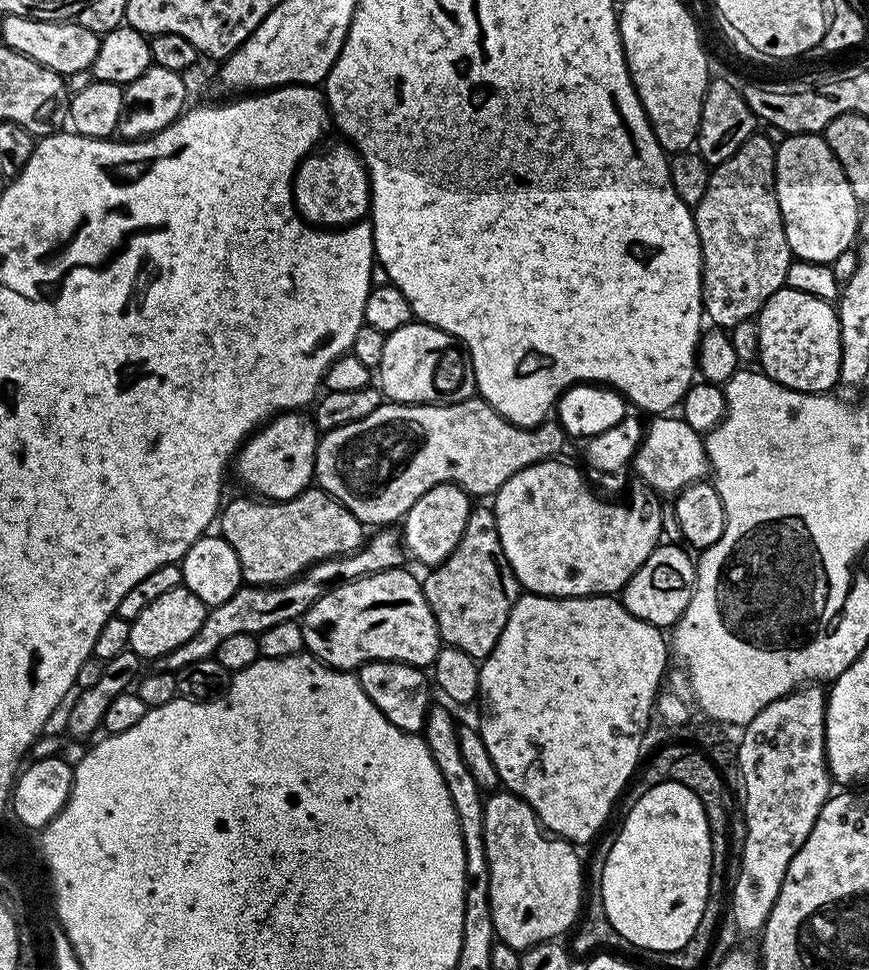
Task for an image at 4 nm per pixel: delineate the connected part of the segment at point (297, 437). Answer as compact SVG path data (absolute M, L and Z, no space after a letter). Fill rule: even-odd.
M296 410L281 412L244 441L234 457L234 472L257 497L289 500L313 483L317 443L318 429L309 417Z

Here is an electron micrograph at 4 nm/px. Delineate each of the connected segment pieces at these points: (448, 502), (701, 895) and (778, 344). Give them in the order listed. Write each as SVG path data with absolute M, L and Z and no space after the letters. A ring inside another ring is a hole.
M439 484L426 490L426 494L422 494L414 506L410 506L402 521L402 543L407 555L427 566L441 564L454 550L454 546L458 546L473 507L468 493L462 491L457 484Z
M671 778L647 790L631 807L616 841L604 856L598 899L604 905L605 920L622 934L625 945L645 948L648 954L673 952L690 942L706 910L712 873L712 832L699 798Z
M787 286L779 288L772 297L765 302L758 313L758 342L760 354L758 364L762 371L774 382L796 392L822 392L837 387L840 379L840 331L836 309L831 303L822 298L814 298L814 294L802 294L802 290L794 290Z

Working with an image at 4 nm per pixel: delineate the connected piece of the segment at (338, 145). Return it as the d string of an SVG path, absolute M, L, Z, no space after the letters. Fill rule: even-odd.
M337 141L310 152L300 161L293 176L293 203L297 212L313 226L347 227L359 223L371 209L369 178L363 160L350 144Z

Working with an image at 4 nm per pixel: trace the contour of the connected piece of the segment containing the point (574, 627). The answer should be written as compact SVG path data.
M524 594L517 599L510 610L506 626L490 654L480 664L480 694L484 700L484 717L478 723L478 731L489 752L494 770L500 776L500 783L507 791L525 800L534 810L541 824L553 836L568 841L573 846L588 844L604 828L612 807L620 795L624 796L630 781L637 775L636 763L640 760L640 747L644 744L644 731L648 719L653 719L656 698L661 691L660 679L668 668L670 644L665 633L642 618L634 618L615 595L603 596L538 596Z

